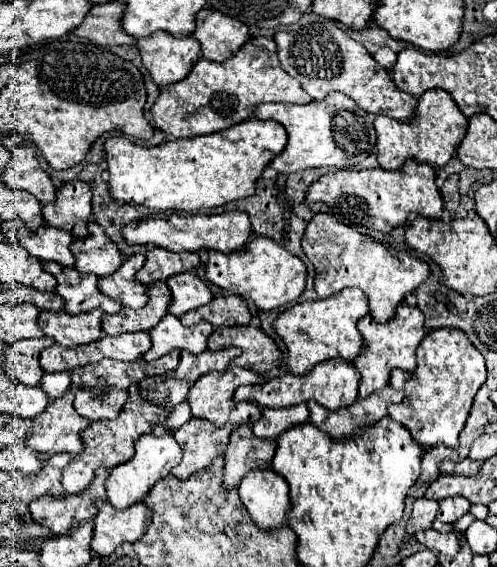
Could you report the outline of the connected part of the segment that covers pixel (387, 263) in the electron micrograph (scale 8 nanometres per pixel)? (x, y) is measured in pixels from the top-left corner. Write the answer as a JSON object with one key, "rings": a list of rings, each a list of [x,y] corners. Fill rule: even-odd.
{"rings":[[[331,214],[313,216],[305,228],[301,246],[315,266],[315,290],[319,298],[333,296],[347,286],[361,288],[369,298],[371,316],[377,322],[389,322],[405,296],[415,292],[431,276],[429,264],[421,258],[415,258],[409,252],[399,254],[371,236],[357,232],[353,226],[337,222]]]}

